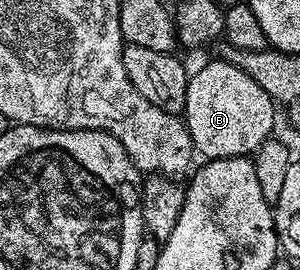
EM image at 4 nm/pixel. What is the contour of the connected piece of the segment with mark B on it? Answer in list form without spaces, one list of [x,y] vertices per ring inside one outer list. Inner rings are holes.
[[[212,59],[212,63],[205,64],[187,81],[182,118],[191,135],[191,144],[207,161],[232,159],[238,155],[254,156],[259,146],[272,138],[277,104],[253,77],[249,77],[249,73],[241,73],[237,65],[226,63],[224,59]]]

